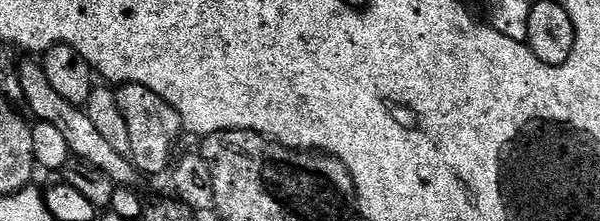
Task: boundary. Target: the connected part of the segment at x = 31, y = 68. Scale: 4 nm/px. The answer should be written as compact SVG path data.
M23 61L18 67L20 84L24 87L24 96L26 97L25 109L30 109L35 114L33 117L37 121L52 124L53 127L59 129L75 159L100 168L100 172L107 174L119 186L134 186L136 171L129 157L116 152L116 148L112 148L112 144L108 144L108 140L104 140L104 136L100 136L100 132L92 125L92 120L87 116L83 107L68 104L68 100L64 100L64 96L60 96L52 89L48 76L44 76L41 61L30 61L34 62Z

